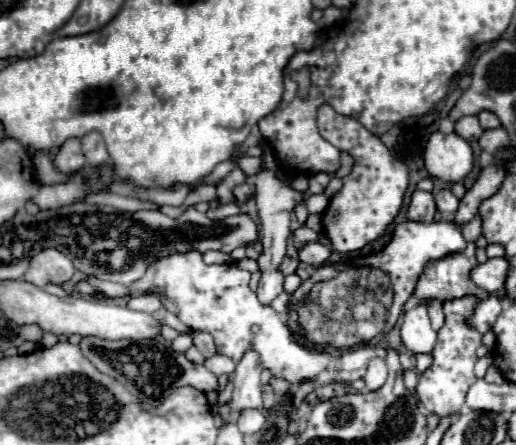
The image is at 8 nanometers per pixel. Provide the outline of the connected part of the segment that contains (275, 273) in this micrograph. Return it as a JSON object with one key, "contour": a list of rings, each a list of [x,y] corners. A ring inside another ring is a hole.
{"contour":[[[268,144],[260,146],[262,148],[262,168],[258,174],[250,176],[246,182],[254,186],[254,200],[256,200],[256,208],[258,208],[258,216],[260,216],[260,234],[262,234],[262,254],[258,258],[258,268],[260,268],[260,284],[256,290],[256,296],[262,304],[270,304],[284,288],[284,274],[280,272],[280,264],[286,256],[286,244],[288,244],[288,234],[290,234],[290,214],[294,210],[298,202],[302,202],[302,194],[296,192],[290,184],[284,184],[278,176],[276,176],[276,158],[270,150]]]}

